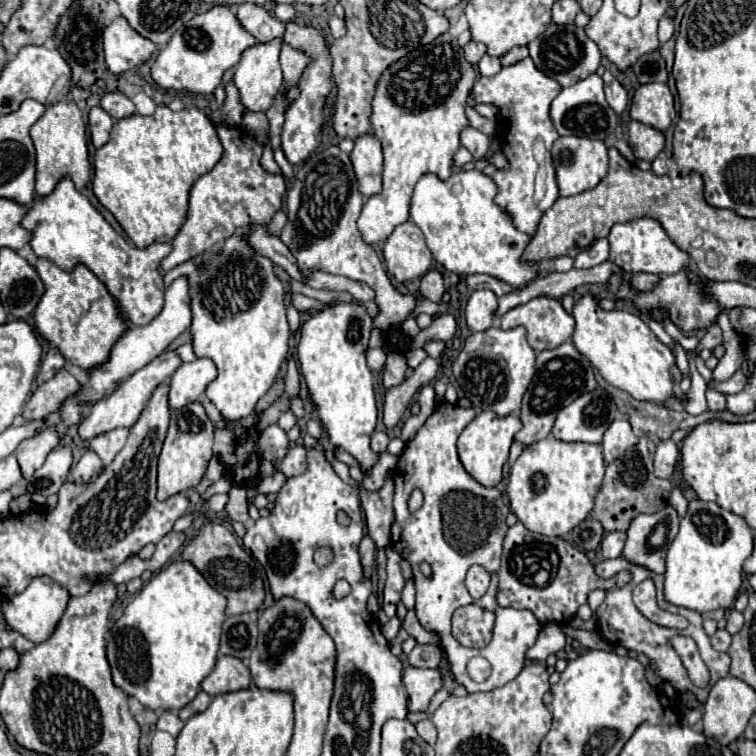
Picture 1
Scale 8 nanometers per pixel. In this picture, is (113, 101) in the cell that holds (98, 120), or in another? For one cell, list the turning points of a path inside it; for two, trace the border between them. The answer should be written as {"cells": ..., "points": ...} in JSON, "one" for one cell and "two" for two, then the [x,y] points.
{"cells":"two","points":[[99,105],[106,112],[108,112],[108,114],[110,114],[110,116],[113,118],[113,121],[115,121]]}

